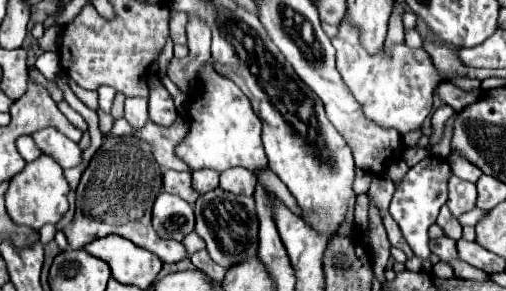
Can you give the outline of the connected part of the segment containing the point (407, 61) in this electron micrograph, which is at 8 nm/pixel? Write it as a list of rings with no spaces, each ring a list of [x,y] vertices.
[[[345,17],[341,19],[339,33],[331,43],[337,51],[339,73],[369,119],[381,127],[395,127],[401,133],[419,129],[419,123],[423,123],[431,113],[435,87],[445,79],[425,49],[411,49],[403,41],[393,47],[383,45],[381,53],[369,55],[361,45],[361,33],[357,33],[357,27],[349,25]]]

